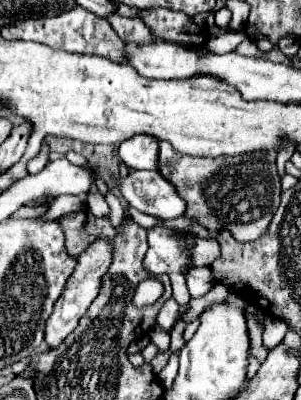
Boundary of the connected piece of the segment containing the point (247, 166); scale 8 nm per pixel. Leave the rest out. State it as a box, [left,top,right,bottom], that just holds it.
[159,141,281,241]

